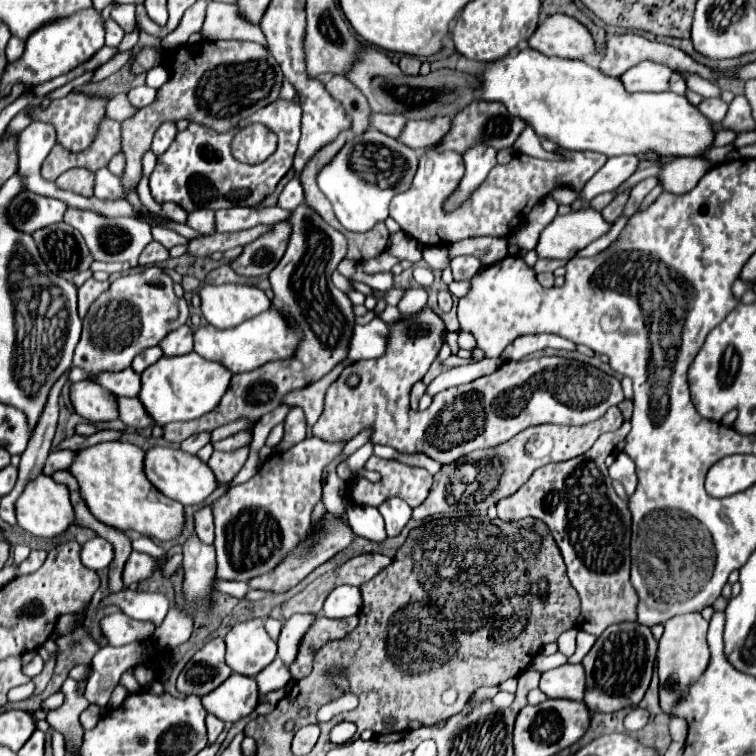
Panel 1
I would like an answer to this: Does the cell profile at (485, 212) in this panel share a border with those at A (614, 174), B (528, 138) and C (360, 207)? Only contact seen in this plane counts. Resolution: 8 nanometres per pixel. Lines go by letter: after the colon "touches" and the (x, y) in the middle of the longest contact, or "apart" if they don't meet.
A: touches (593, 174)
B: touches (543, 158)
C: touches (405, 188)

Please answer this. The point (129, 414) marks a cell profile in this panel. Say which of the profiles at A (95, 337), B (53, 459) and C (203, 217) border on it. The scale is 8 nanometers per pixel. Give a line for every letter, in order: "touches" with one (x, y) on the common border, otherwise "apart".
A: apart
B: apart
C: apart

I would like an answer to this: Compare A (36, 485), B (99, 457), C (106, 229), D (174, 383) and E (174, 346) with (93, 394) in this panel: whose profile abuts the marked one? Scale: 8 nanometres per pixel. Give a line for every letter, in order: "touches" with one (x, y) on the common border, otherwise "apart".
A: apart
B: apart
C: apart
D: apart
E: apart

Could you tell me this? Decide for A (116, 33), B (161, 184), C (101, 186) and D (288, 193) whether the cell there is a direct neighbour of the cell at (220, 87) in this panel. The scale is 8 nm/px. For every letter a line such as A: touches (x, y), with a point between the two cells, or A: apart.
A: apart
B: touches (212, 129)
C: touches (120, 187)
D: apart

